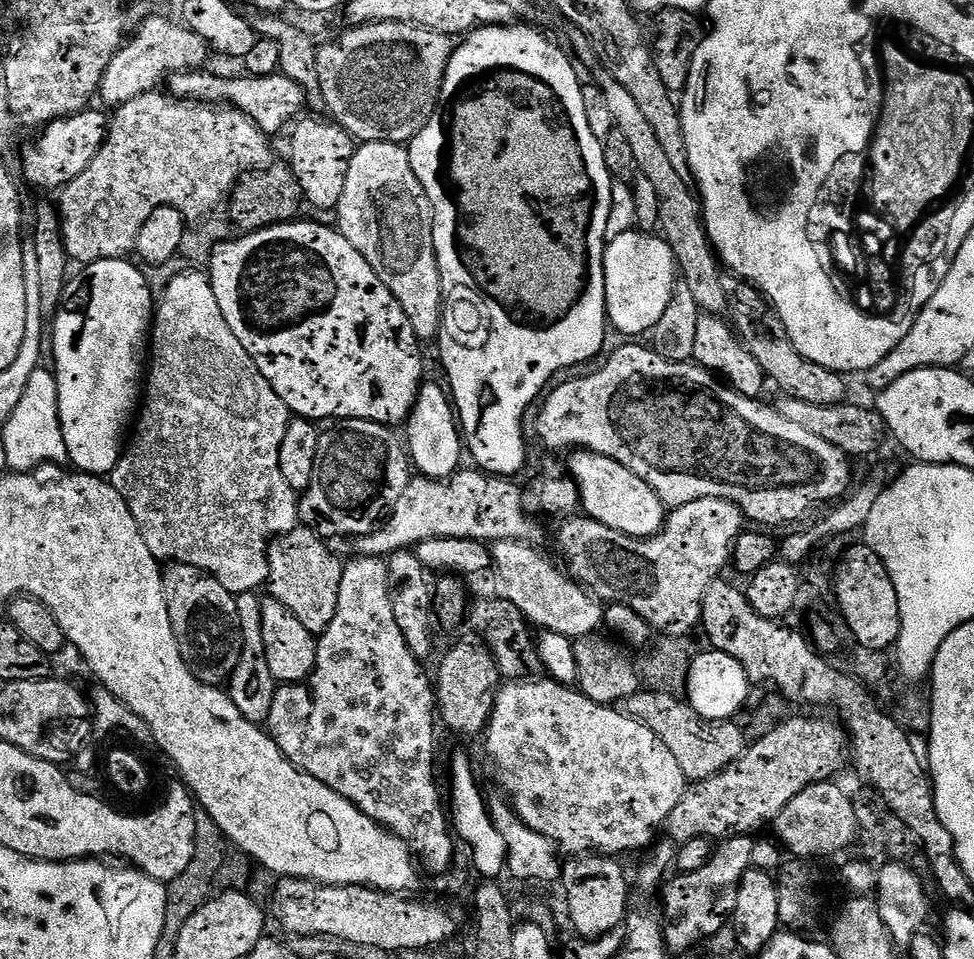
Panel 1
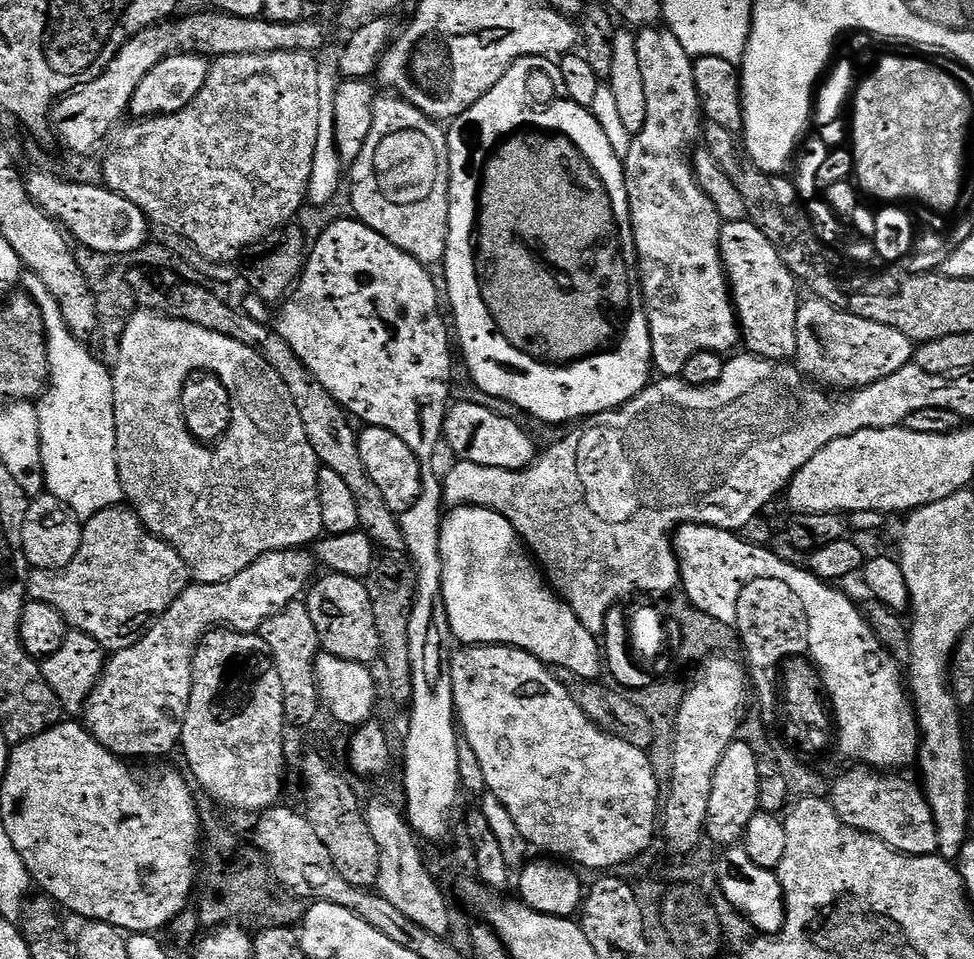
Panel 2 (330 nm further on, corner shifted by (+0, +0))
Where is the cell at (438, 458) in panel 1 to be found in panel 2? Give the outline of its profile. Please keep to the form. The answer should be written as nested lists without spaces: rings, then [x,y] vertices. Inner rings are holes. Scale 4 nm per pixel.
[[[460,506],[455,510],[449,511],[443,517],[440,526],[440,557],[442,558],[442,594],[446,602],[446,614],[450,622],[450,630],[453,637],[461,645],[479,646],[482,644],[506,644],[510,648],[520,648],[524,652],[528,652],[534,658],[538,658],[543,664],[551,666],[553,669],[561,668],[568,672],[569,677],[575,678],[580,682],[592,682],[597,679],[596,676],[602,670],[602,644],[597,637],[590,634],[590,630],[586,630],[586,626],[582,626],[582,622],[578,622],[578,618],[574,614],[574,610],[570,610],[570,606],[566,601],[560,599],[555,592],[552,591],[543,571],[534,563],[533,557],[526,551],[525,545],[519,536],[516,535],[514,526],[506,518],[502,518],[502,514],[498,514],[489,508],[474,508],[471,506]]]

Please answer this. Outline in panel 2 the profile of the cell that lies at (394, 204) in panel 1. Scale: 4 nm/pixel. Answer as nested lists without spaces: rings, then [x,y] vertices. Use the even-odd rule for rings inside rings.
[[[395,94],[377,95],[370,138],[350,166],[355,219],[426,266],[439,265],[448,245],[448,133],[431,116]]]

